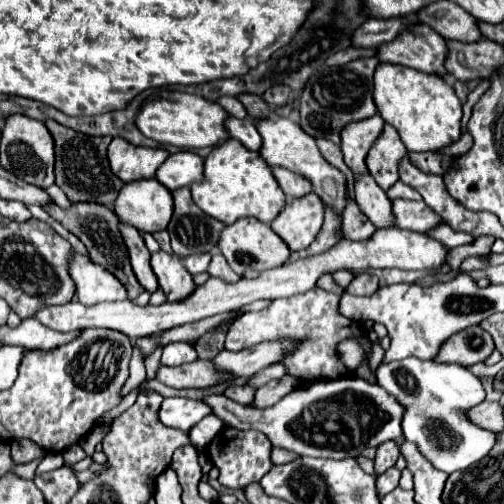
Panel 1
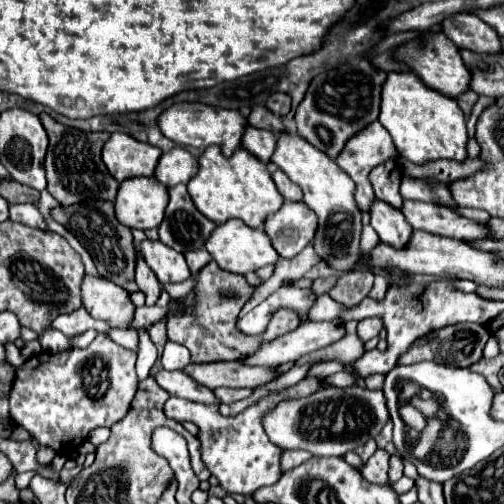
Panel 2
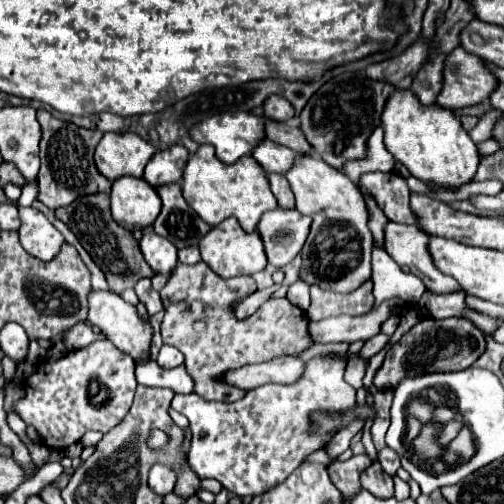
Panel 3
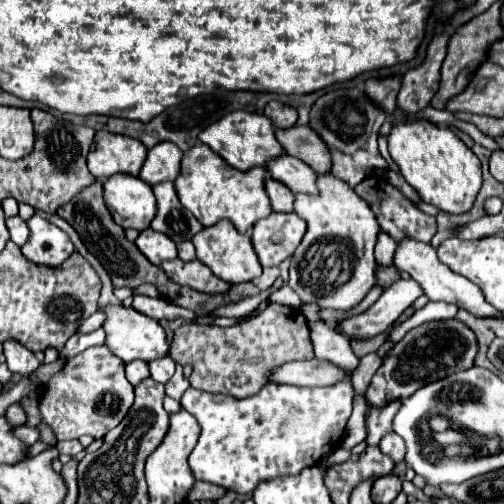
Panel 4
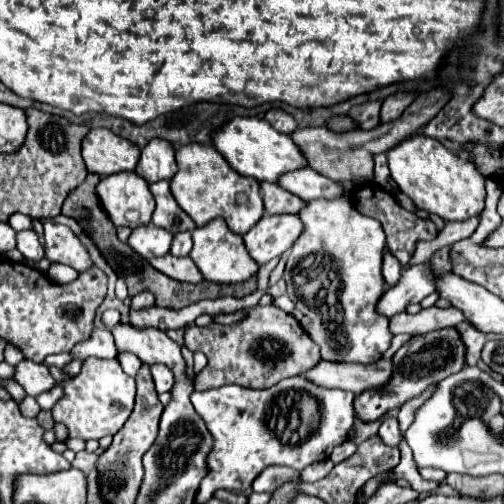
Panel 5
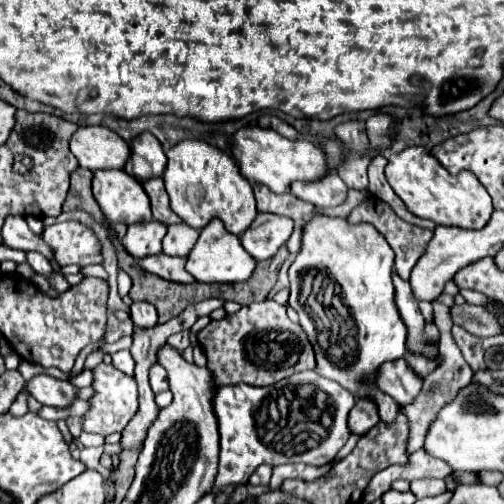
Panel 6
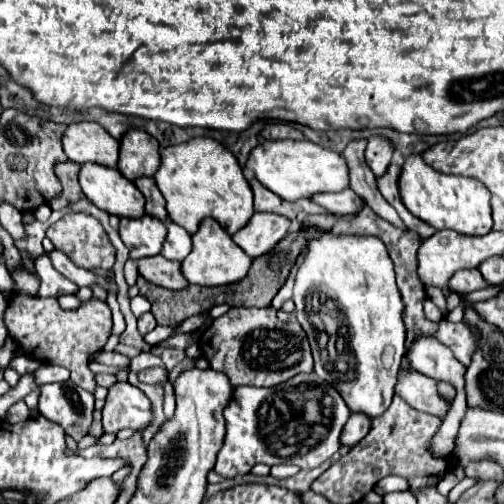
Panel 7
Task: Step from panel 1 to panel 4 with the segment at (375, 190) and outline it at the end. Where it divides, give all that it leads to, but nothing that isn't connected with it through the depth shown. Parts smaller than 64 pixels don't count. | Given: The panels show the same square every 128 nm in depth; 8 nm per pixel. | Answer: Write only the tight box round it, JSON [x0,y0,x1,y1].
[394,238,502,316]

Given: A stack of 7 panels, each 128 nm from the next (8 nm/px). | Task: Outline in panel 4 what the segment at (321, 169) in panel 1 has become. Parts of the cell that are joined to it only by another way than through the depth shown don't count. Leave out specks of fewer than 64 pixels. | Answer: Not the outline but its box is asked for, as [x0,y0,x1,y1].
[288,172,380,310]

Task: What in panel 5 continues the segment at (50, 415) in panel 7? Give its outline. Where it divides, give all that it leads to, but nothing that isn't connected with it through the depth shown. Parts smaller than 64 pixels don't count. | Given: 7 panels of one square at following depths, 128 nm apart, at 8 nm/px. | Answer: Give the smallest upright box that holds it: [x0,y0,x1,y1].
[14,358,56,396]

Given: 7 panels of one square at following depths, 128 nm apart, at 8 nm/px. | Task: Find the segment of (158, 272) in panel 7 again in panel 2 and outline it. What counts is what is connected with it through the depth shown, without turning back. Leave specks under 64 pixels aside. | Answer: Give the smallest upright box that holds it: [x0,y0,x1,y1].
[166,260,298,404]

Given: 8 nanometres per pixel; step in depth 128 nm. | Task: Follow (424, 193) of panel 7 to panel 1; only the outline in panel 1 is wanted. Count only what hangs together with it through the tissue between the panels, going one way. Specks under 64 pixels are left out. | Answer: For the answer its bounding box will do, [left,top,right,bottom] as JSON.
[374,64,462,152]

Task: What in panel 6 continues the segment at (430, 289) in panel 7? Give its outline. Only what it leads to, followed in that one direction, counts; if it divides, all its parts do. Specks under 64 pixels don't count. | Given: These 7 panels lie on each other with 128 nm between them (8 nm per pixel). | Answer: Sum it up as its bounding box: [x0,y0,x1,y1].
[402,301,474,454]

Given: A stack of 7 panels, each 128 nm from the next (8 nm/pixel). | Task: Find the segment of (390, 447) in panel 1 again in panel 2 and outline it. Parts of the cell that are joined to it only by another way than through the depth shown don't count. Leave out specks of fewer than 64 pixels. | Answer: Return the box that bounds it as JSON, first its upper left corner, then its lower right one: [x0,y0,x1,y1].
[360,448,390,484]

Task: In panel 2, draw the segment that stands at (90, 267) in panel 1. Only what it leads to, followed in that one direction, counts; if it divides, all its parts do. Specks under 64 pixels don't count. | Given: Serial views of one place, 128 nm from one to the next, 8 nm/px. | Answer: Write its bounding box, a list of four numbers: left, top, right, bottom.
[82,274,134,328]

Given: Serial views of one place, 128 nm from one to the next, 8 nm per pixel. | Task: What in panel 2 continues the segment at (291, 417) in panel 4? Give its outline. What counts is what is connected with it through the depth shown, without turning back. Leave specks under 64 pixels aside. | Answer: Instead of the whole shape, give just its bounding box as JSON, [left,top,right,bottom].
[164,378,328,494]

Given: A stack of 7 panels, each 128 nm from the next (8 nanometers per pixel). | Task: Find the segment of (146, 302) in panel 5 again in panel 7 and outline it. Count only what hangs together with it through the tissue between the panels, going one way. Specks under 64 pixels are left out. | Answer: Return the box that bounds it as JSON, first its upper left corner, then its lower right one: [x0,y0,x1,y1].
[137,312,156,334]

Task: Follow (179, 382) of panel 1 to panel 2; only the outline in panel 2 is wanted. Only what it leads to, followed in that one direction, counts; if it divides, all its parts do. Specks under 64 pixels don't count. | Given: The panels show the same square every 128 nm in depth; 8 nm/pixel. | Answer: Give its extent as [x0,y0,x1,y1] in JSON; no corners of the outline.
[184,362,278,390]

